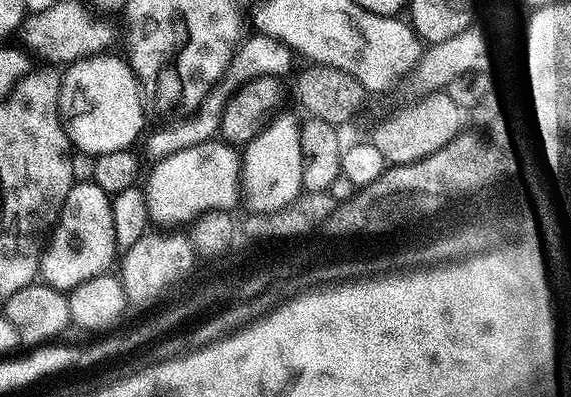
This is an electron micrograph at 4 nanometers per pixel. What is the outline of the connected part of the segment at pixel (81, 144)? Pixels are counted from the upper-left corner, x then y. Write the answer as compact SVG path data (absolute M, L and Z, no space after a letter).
M109 55L84 56L81 60L73 61L64 69L59 90L58 106L61 111L61 123L65 125L70 144L78 153L96 157L111 154L111 150L132 149L141 127L145 124L145 108L141 105L141 92L137 89L138 73L133 71L128 59L119 60Z

